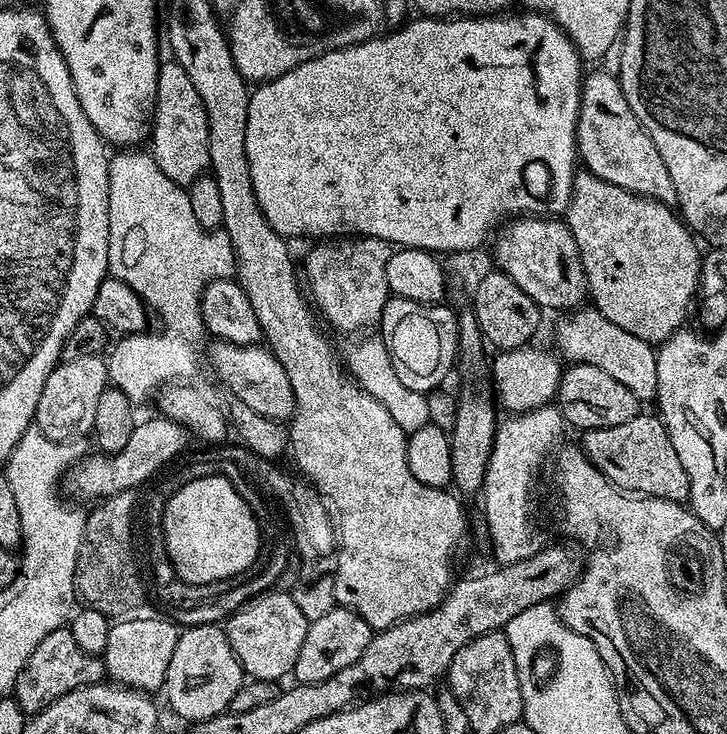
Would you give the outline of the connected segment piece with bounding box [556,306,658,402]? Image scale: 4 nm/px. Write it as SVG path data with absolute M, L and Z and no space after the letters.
M595 306L585 307L583 312L584 332L564 328L556 336L563 359L568 362L598 366L598 370L606 370L610 378L618 378L618 382L622 382L626 390L633 392L637 401L655 401L658 390L657 349L642 338L634 338L634 334L622 330L622 326L614 326L614 322L610 322L610 318L603 316Z

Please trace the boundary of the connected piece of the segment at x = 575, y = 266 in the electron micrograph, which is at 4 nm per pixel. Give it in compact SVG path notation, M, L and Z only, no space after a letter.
M542 216L516 218L499 229L495 240L495 267L518 282L518 286L522 286L522 290L526 290L526 294L530 294L541 309L579 309L585 303L588 283L584 277L578 242L563 219Z

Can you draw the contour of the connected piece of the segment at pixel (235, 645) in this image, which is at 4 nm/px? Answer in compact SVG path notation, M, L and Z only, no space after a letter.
M268 592L265 596L259 596L249 600L243 608L228 617L228 641L244 668L245 677L280 682L296 665L298 650L302 650L302 642L306 642L306 630L310 622L298 608L293 593Z

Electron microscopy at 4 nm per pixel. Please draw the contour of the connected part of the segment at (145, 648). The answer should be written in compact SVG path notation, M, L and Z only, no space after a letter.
M157 615L154 618L115 621L110 638L106 638L102 657L105 673L123 687L149 694L159 693L164 687L166 670L170 666L170 658L174 658L174 646L178 646L181 633L181 629L171 619L168 620Z

